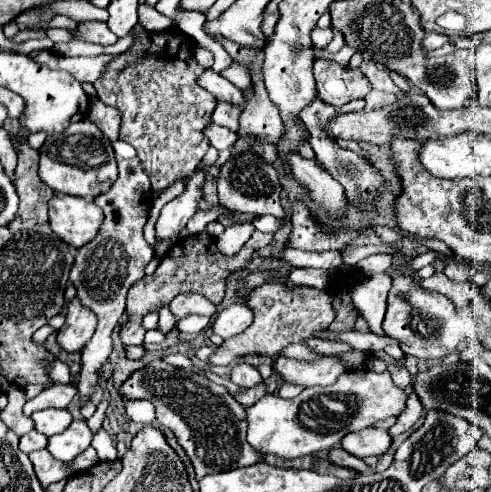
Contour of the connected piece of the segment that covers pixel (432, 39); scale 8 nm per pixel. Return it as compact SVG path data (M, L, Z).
M430 32L430 34L426 34L426 38L424 38L424 48L426 48L426 50L434 50L434 48L444 46L448 40L450 40L450 38L448 38L448 36L444 36L444 34Z

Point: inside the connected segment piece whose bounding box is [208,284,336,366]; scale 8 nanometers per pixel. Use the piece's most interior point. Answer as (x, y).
(282, 314)

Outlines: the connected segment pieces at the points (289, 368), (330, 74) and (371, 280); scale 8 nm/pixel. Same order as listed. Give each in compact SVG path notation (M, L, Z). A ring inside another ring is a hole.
M276 358L274 370L286 384L296 384L302 388L328 386L344 372L344 366L336 358L322 358L312 364L304 364L290 358Z
M330 60L314 62L314 78L318 98L330 106L342 106L346 102L364 98L370 92L370 84L360 70L342 68Z
M383 253L383 259L376 259L374 255L361 260L357 269L369 277L364 284L350 290L350 296L360 308L362 316L366 318L372 333L384 336L382 329L384 312L386 312L386 294L390 290L390 276L386 274L392 262L390 254Z

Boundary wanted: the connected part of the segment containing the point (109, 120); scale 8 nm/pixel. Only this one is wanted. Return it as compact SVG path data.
M100 100L90 102L90 112L88 118L100 128L100 132L110 140L116 142L120 140L120 128L122 128L122 116L120 110L114 106L106 106Z

